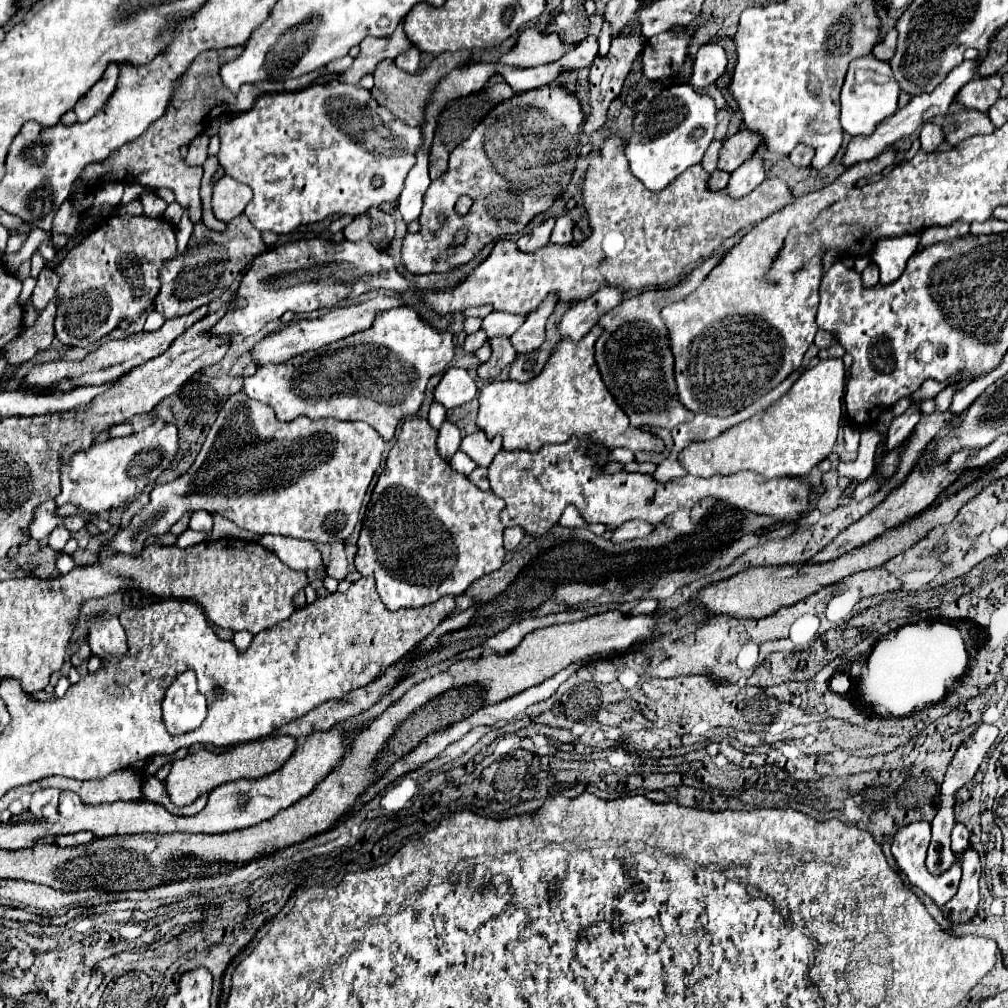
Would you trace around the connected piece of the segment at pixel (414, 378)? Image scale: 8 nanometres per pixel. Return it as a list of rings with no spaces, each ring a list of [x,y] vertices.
[[[407,306],[377,314],[371,328],[357,332],[353,336],[347,336],[337,344],[333,344],[331,348],[335,350],[315,356],[303,364],[297,364],[297,360],[289,360],[279,366],[265,364],[257,370],[257,374],[245,378],[243,390],[247,392],[249,398],[269,404],[275,410],[275,416],[283,422],[295,420],[301,414],[313,420],[327,418],[327,416],[333,416],[345,422],[361,420],[373,426],[385,440],[391,440],[399,420],[419,412],[429,378],[443,372],[455,354],[453,330],[445,330],[445,332],[435,330],[415,308],[407,308]]]

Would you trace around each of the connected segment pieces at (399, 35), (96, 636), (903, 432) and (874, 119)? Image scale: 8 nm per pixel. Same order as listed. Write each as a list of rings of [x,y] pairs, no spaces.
[[[399,24],[399,28],[393,32],[393,36],[389,36],[389,38],[367,36],[361,42],[359,48],[361,50],[359,50],[357,58],[353,60],[353,66],[349,70],[345,70],[345,74],[339,74],[339,82],[359,84],[359,80],[365,74],[371,74],[381,60],[395,58],[397,54],[409,50],[411,42],[409,42],[409,38],[403,32],[403,24]]]
[[[105,616],[99,624],[89,624],[89,646],[91,654],[109,660],[109,658],[121,658],[127,652],[127,636],[123,626],[119,624],[119,618]]]
[[[911,402],[911,406],[901,416],[895,416],[893,422],[891,422],[889,434],[887,434],[887,450],[897,448],[913,432],[919,418],[921,418],[919,402]]]
[[[873,54],[857,58],[849,64],[849,72],[841,90],[841,126],[851,136],[869,136],[875,126],[897,110],[899,84],[893,78],[889,62],[877,60]]]

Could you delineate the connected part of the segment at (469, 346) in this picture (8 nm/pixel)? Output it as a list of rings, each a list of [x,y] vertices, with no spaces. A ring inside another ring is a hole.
[[[477,330],[475,334],[469,334],[469,336],[467,336],[467,340],[465,340],[465,344],[463,344],[463,350],[465,350],[465,352],[475,352],[475,350],[481,348],[487,340],[489,340],[489,336],[485,334],[485,330]]]

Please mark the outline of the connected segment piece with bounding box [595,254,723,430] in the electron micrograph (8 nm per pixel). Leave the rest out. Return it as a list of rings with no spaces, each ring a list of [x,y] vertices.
[[[715,254],[695,266],[689,276],[681,280],[675,288],[643,290],[635,296],[629,296],[599,320],[599,326],[603,326],[603,334],[595,344],[597,366],[601,370],[605,386],[609,388],[613,398],[619,400],[621,408],[629,414],[633,426],[647,426],[649,416],[657,416],[657,426],[667,430],[693,420],[695,414],[689,412],[677,396],[673,352],[669,348],[669,330],[665,328],[665,322],[661,318],[661,308],[667,302],[685,298],[691,290],[695,290],[705,280],[705,276],[721,262],[721,256],[723,254]]]

